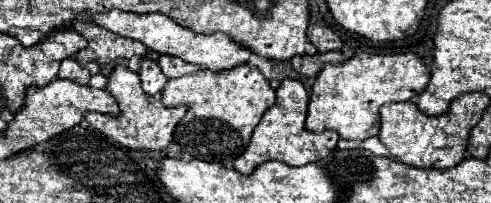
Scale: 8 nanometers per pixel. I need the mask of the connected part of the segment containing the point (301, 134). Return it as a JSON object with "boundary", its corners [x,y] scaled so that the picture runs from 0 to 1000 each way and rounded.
{"boundary":[[[580,389],[564,438],[564,507],[536,567],[532,606],[519,626],[511,704],[499,734],[499,754],[479,783],[479,833],[495,862],[507,862],[532,803],[544,803],[544,793],[576,793],[601,823],[601,813],[621,813],[621,803],[662,783],[686,724],[690,665],[682,645],[658,645],[658,655],[625,645],[621,635],[625,517],[629,517],[629,468],[617,409],[601,389]]]}

